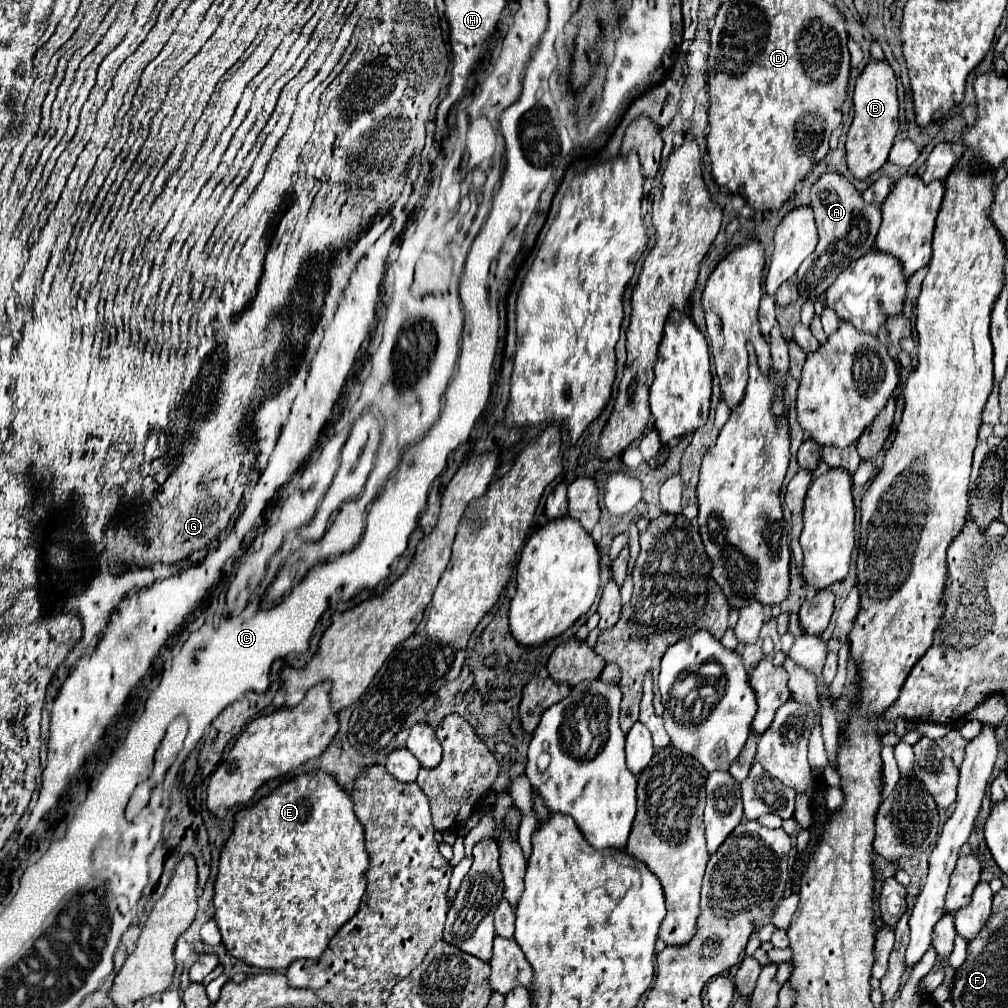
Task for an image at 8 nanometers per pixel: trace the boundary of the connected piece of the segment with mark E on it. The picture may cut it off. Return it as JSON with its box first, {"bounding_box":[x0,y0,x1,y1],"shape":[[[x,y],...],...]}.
{"bounding_box":[214,770,370,970],"shape":[[[312,770],[306,774],[294,776],[290,780],[284,780],[268,796],[264,796],[258,804],[254,804],[252,808],[244,808],[234,816],[234,830],[220,854],[218,878],[216,878],[216,888],[214,888],[214,906],[216,906],[214,920],[222,932],[222,944],[238,960],[242,960],[250,966],[256,966],[256,968],[264,968],[264,970],[286,970],[298,958],[320,958],[322,952],[326,950],[330,938],[338,932],[338,928],[344,922],[348,922],[354,916],[354,912],[358,912],[358,906],[366,892],[368,862],[370,862],[370,856],[366,854],[366,834],[362,830],[362,824],[356,820],[354,802],[350,798],[350,794],[336,782],[334,776],[330,776],[324,770]]]}

